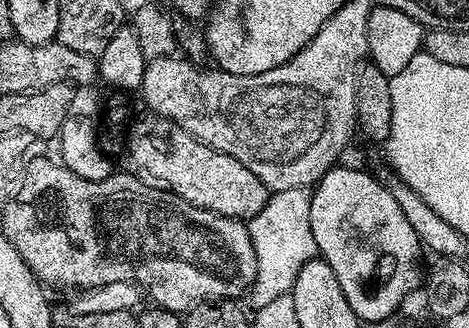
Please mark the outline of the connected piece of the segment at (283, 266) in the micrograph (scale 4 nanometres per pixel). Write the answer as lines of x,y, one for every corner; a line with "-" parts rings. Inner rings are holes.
307,187
286,189
269,194
268,204
254,218
247,220
250,241
256,258
256,280
250,288
253,308
267,305
274,297
289,294
306,261
317,258
314,233
310,229
311,190

